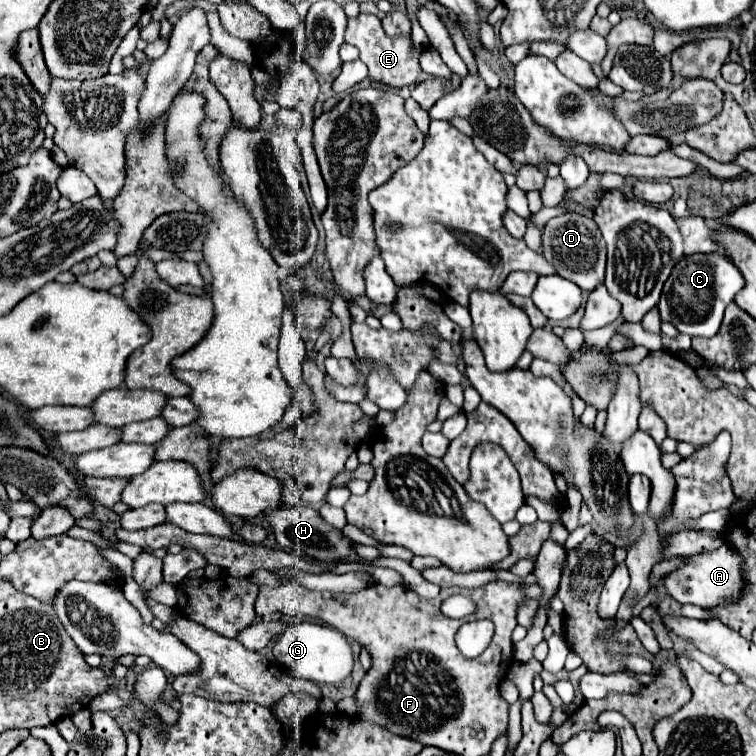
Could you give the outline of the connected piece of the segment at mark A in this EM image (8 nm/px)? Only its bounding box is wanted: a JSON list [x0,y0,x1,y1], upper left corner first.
[664,545,742,609]

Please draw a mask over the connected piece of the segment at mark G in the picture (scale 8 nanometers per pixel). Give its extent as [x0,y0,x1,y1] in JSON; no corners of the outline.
[272,623,352,683]

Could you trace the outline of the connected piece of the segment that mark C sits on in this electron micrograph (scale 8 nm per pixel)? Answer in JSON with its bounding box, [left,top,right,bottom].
[658,251,746,337]

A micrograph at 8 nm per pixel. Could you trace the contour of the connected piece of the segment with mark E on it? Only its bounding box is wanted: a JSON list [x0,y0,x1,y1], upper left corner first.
[346,13,422,89]

